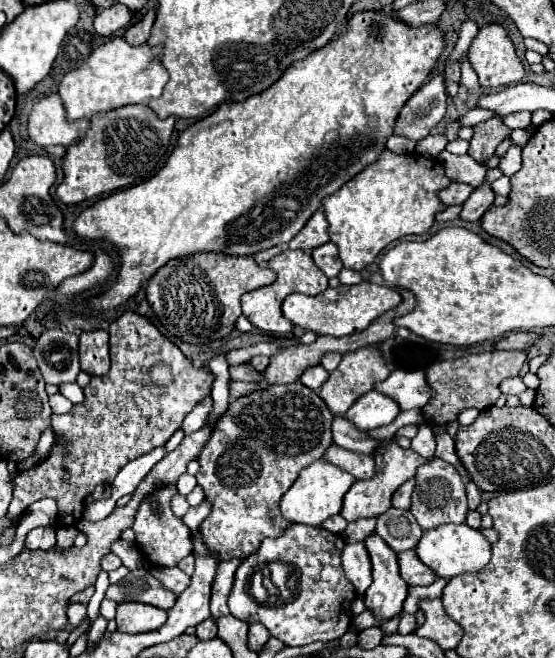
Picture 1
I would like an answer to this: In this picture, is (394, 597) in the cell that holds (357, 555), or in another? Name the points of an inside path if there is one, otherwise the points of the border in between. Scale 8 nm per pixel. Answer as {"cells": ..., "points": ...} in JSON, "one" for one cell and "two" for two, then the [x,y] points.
{"cells":"two","points":[[363,596],[368,587],[373,583],[372,562],[364,542]]}

